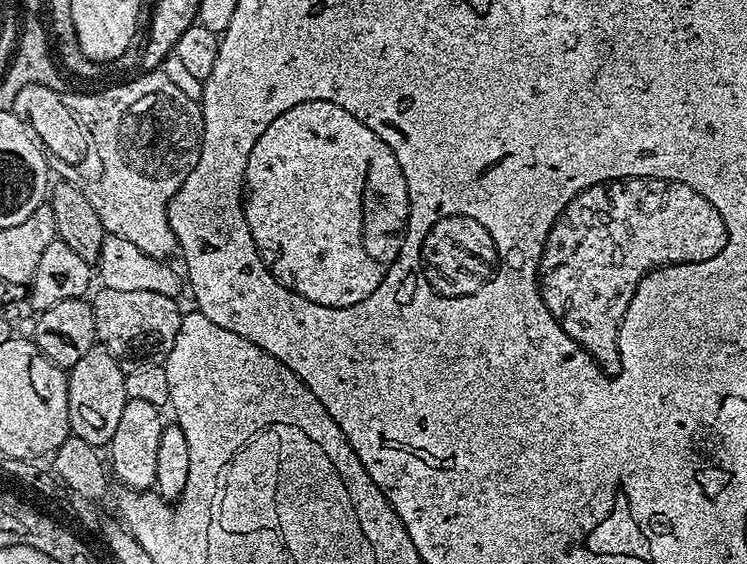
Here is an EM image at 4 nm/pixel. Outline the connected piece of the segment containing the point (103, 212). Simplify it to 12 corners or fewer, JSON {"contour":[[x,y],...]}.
{"contour":[[166,74],[10,109],[107,235],[175,257],[204,115]]}

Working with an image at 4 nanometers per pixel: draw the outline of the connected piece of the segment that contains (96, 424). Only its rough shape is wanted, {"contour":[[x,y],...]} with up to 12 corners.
{"contour":[[93,346],[67,373],[68,427],[107,446],[129,400],[121,361]]}

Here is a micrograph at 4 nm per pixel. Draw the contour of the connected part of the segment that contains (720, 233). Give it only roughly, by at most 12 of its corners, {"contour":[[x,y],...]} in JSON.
{"contour":[[582,190],[546,238],[540,293],[616,368],[644,277],[726,246],[698,190]]}

